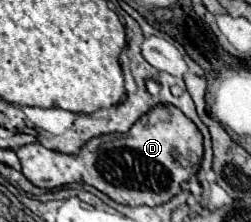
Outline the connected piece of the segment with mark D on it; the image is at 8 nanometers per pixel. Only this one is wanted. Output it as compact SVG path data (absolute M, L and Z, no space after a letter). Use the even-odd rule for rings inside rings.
M157 104L141 116L125 134L107 134L89 140L79 154L69 156L41 144L27 144L17 150L23 176L39 188L59 188L83 182L127 206L159 206L181 192L181 184L193 178L203 158L203 136L197 126L175 106Z

